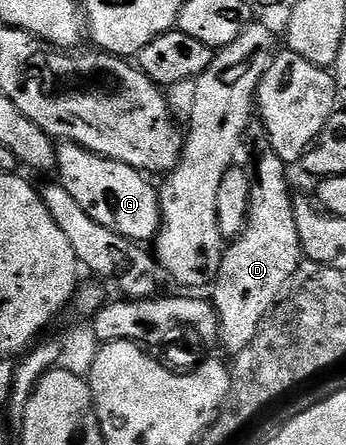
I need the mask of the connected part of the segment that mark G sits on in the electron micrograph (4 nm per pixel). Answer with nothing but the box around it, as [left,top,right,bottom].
[55,142,163,245]

